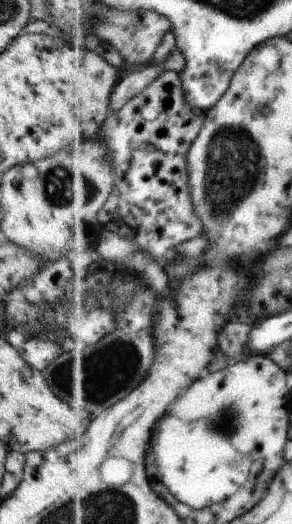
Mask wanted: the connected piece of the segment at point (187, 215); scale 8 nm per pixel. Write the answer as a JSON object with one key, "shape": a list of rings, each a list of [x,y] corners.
{"shape":[[[168,71],[159,76],[142,94],[132,99],[124,109],[112,112],[112,117],[104,127],[104,141],[110,145],[116,169],[116,189],[110,197],[102,217],[124,217],[114,219],[106,225],[106,231],[130,237],[141,249],[148,251],[152,257],[170,255],[191,239],[207,235],[205,221],[198,216],[197,207],[192,199],[189,154],[194,143],[201,136],[208,113],[194,108],[187,103],[181,73]]]}

